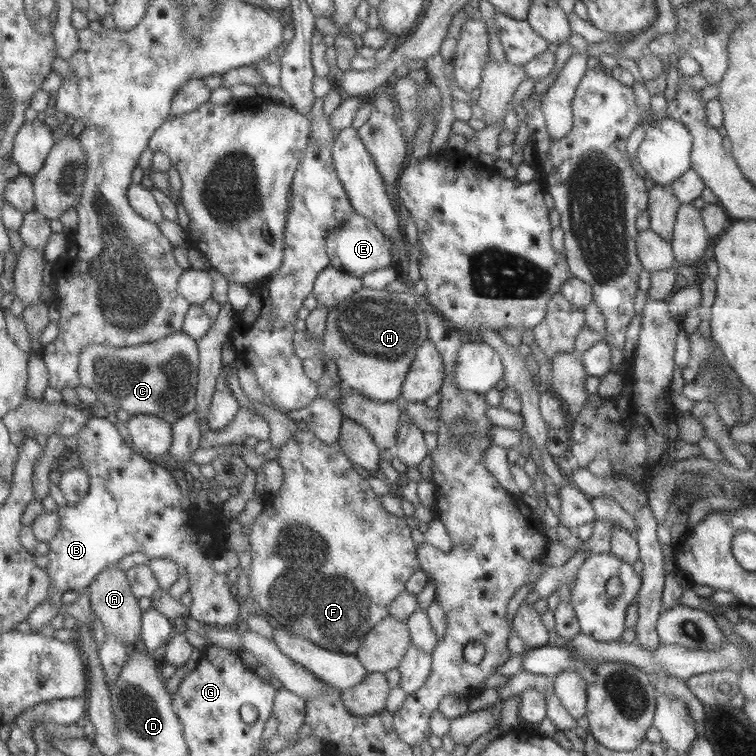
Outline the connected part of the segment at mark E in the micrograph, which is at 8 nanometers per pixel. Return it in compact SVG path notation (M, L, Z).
M357 210L344 226L336 228L330 234L328 254L332 258L331 266L344 269L346 272L361 277L394 264L394 244L392 244L392 239L378 224L372 222Z

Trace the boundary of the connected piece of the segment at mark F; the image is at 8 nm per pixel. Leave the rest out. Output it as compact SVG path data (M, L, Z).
M312 429L307 431L299 430L283 446L278 460L285 466L286 483L284 483L280 493L267 495L266 510L258 517L252 526L252 556L254 561L250 572L251 591L254 603L259 611L269 613L271 616L294 634L306 637L328 650L345 652L346 654L357 654L359 648L363 646L363 638L368 633L375 630L381 623L391 615L391 606L402 592L406 592L410 579L420 568L420 558L414 534L412 530L416 523L406 516L400 517L386 510L382 504L380 496L374 492L372 484L368 478L364 478L352 462L343 445L326 444Z

